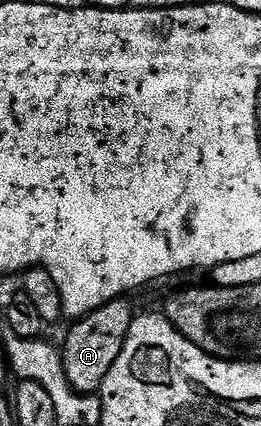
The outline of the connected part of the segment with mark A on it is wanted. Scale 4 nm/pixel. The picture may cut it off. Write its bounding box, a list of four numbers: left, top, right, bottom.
[60,299,136,394]

